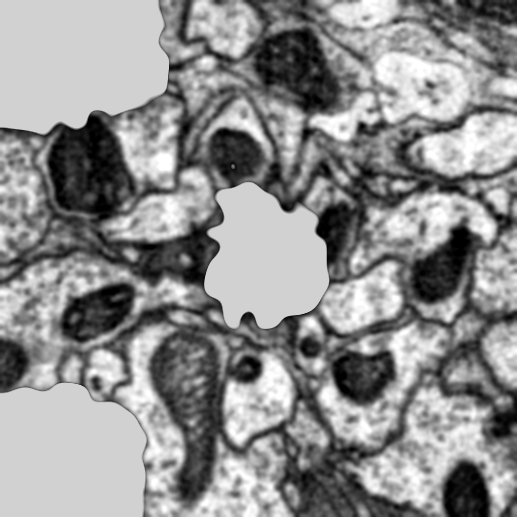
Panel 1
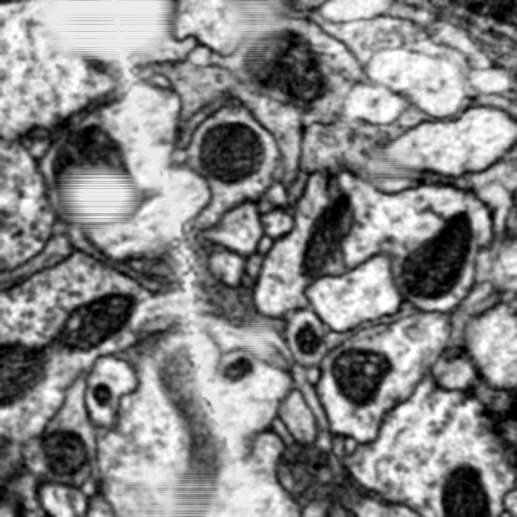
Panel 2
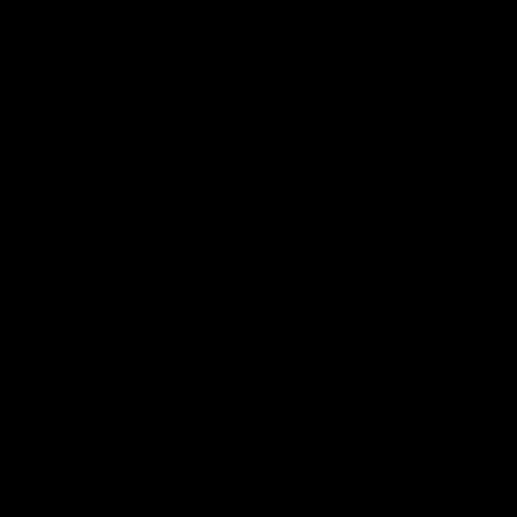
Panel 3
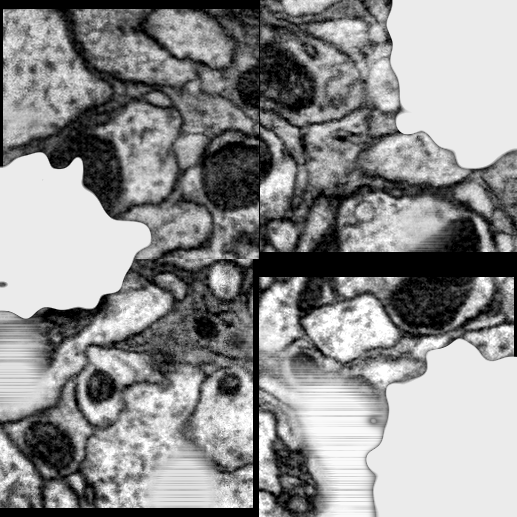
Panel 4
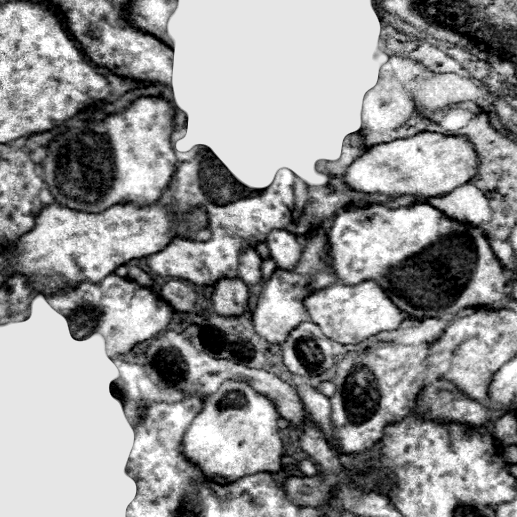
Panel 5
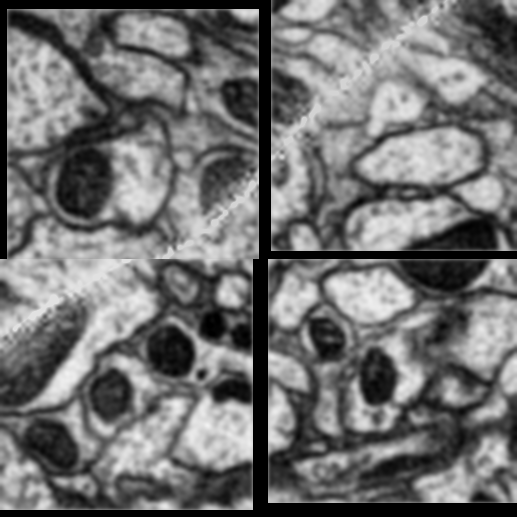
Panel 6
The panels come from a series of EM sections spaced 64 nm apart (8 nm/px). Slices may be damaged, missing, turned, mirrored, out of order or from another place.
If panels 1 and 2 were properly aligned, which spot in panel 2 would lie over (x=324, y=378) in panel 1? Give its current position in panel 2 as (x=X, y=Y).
(x=321, y=370)

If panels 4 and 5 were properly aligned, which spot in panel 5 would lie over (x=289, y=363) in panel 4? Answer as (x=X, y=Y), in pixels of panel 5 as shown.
(x=292, y=345)

